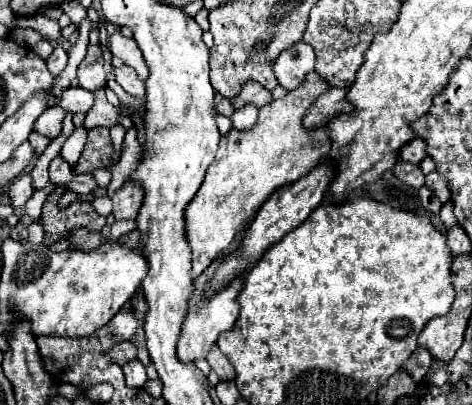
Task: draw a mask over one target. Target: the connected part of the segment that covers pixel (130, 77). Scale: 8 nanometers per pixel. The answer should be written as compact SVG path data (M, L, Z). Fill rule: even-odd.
M123 66L115 70L115 78L117 82L123 86L123 90L135 98L143 98L145 96L145 82L139 80L137 72L131 66Z

